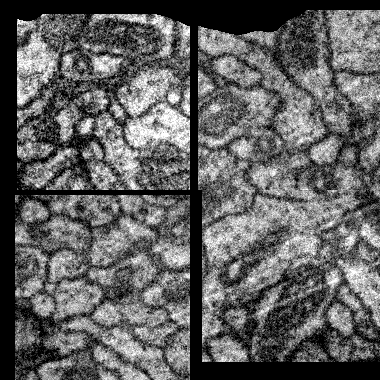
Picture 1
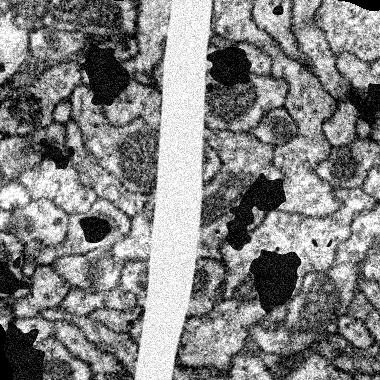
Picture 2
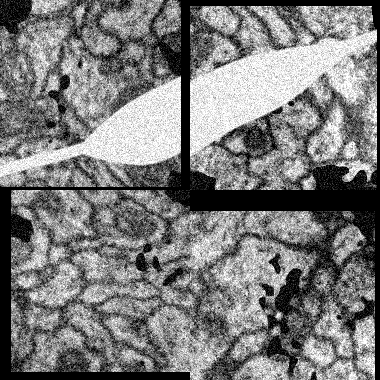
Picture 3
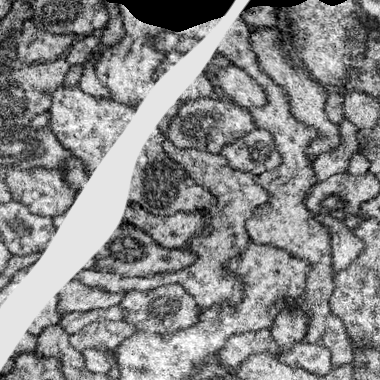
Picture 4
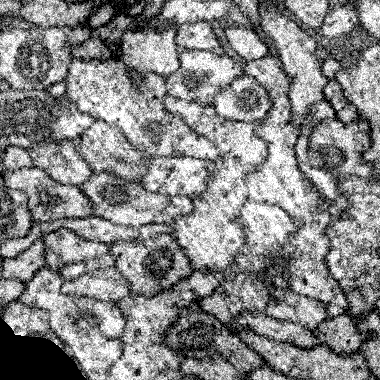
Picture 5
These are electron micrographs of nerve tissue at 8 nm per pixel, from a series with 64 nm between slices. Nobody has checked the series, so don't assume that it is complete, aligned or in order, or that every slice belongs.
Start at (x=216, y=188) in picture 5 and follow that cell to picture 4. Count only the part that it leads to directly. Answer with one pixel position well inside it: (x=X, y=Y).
(x=223, y=236)

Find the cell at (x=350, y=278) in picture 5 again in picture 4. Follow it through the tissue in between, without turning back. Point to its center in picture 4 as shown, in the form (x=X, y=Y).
(x=356, y=302)

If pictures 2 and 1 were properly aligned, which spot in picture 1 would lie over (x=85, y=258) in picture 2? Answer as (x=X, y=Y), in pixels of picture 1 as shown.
(x=113, y=271)

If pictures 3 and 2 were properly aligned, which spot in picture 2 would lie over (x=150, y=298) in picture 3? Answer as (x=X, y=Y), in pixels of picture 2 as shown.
(x=126, y=306)

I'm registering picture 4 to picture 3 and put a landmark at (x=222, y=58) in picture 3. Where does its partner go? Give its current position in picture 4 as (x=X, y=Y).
(x=245, y=130)

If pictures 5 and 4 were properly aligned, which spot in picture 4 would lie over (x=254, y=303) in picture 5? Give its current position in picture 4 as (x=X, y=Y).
(x=267, y=355)

